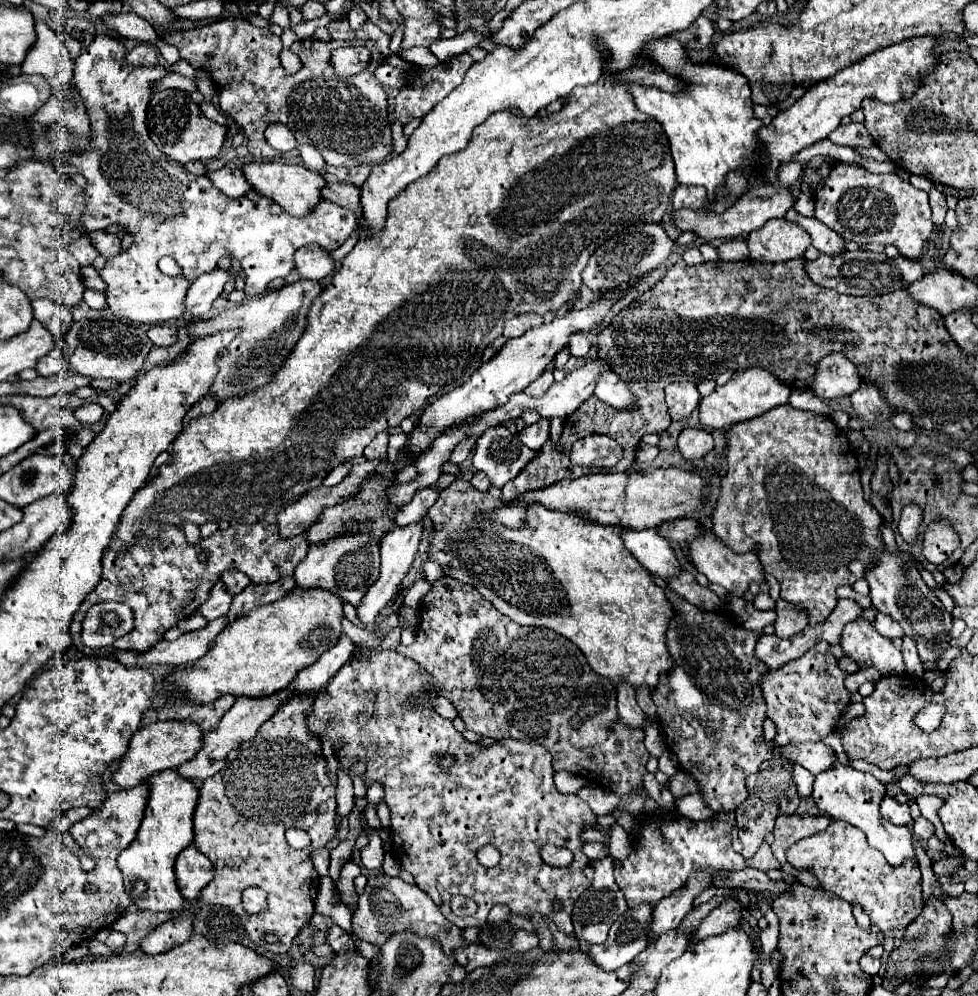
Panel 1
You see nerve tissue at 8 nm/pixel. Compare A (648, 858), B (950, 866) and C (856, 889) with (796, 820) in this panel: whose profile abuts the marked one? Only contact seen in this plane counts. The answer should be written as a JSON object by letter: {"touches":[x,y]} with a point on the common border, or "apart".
{"A":{"touches":[774,855]},"B":"apart","C":{"touches":[806,837]}}

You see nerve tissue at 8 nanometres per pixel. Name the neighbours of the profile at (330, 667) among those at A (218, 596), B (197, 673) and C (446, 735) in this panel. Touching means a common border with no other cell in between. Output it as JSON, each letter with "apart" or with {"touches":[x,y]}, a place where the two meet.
{"A":"apart","B":{"touches":[316,660]},"C":{"touches":[334,674]}}

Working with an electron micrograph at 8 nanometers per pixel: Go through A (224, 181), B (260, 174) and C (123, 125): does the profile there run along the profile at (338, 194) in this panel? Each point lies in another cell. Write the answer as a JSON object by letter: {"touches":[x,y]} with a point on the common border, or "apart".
{"A":"apart","B":{"touches":[322,189]},"C":{"touches":[342,206]}}

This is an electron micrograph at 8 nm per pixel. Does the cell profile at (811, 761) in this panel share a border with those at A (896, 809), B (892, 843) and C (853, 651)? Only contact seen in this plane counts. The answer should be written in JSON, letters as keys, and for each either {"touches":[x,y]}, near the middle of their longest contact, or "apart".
{"A":"apart","B":{"touches":[826,769]},"C":"apart"}

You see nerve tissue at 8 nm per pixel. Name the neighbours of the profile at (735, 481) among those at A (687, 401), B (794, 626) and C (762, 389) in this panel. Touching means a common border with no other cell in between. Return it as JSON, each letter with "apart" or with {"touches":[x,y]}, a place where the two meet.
{"A":"apart","B":{"touches":[799,606]},"C":{"touches":[757,415]}}

